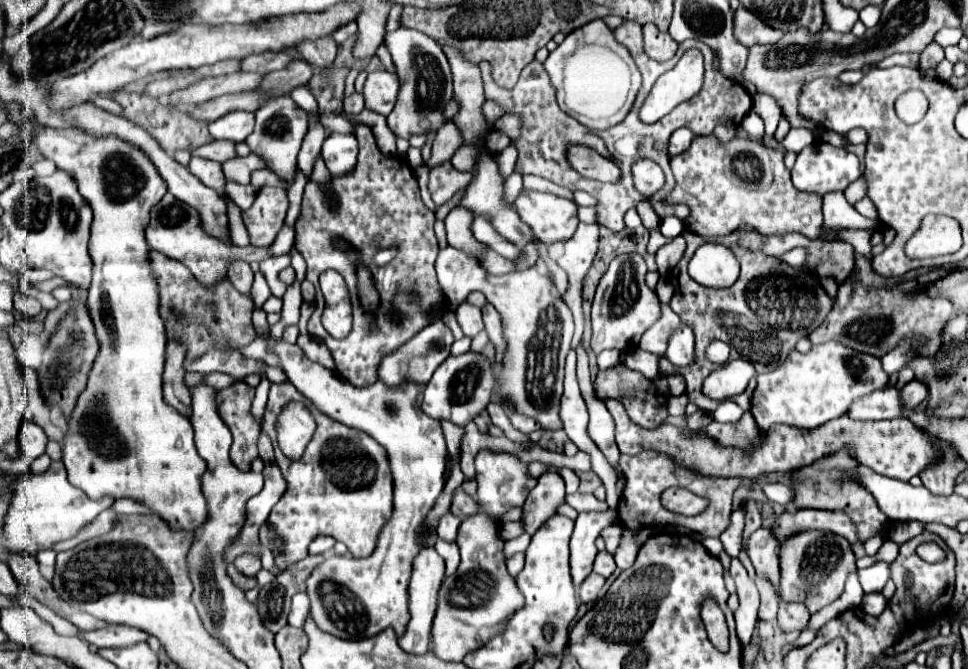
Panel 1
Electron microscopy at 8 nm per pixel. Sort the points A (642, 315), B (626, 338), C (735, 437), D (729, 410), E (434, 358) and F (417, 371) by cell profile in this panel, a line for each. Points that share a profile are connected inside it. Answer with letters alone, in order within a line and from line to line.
A B
C
D
E F

